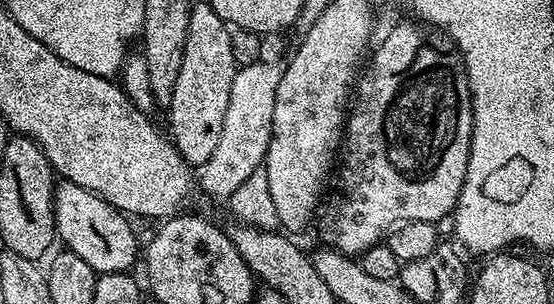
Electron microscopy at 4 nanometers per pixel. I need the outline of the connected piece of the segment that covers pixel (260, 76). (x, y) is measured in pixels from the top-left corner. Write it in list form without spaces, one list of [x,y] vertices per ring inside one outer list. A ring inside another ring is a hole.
[[[247,61],[236,70],[233,89],[229,89],[229,106],[221,128],[221,141],[213,157],[197,171],[197,187],[211,199],[230,200],[246,178],[264,166],[271,144],[271,122],[275,108],[275,90],[283,76],[284,64]]]

